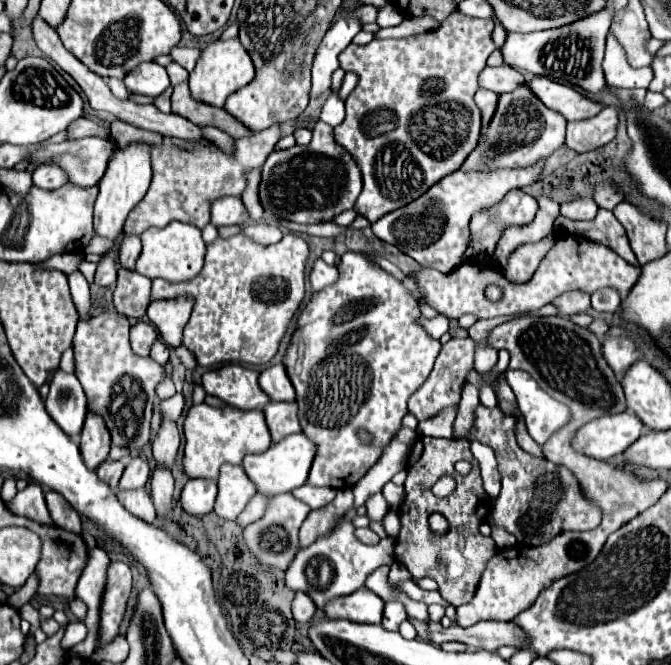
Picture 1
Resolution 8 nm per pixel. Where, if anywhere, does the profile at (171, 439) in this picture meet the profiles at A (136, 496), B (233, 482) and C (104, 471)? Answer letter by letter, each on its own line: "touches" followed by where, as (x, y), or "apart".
A: apart
B: apart
C: apart

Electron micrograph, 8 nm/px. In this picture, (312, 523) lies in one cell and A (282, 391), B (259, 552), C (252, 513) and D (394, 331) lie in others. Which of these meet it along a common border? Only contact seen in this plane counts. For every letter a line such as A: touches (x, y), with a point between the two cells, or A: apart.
A: apart
B: touches (301, 527)
C: apart
D: touches (343, 488)

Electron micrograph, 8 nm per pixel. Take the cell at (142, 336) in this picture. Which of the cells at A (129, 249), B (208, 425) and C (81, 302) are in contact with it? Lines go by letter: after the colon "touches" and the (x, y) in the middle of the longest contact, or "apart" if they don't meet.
A: apart
B: apart
C: apart

